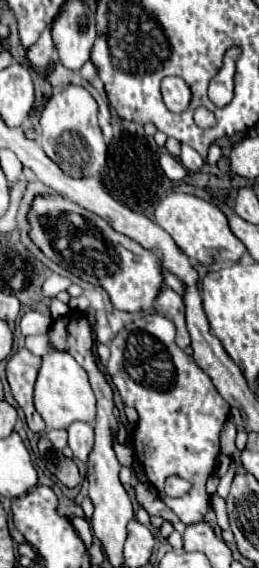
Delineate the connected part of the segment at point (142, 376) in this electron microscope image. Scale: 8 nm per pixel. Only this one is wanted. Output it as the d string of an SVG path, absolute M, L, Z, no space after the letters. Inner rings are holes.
M158 313L128 323L110 343L112 355L106 363L106 373L122 401L138 411L134 451L150 483L158 491L164 491L166 477L178 475L194 485L192 491L200 493L200 513L176 513L184 525L192 525L202 521L210 511L210 497L204 485L220 455L220 433L230 405L218 395L210 377L194 359L174 343L174 335L174 325Z

